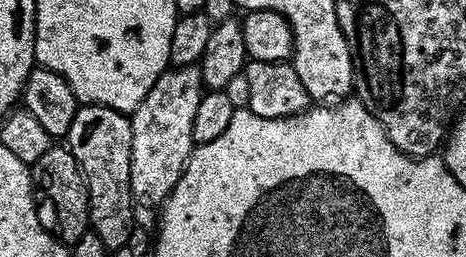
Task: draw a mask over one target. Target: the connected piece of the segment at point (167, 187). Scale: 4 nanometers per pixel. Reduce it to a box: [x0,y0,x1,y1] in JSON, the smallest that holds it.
[129,65,204,228]

